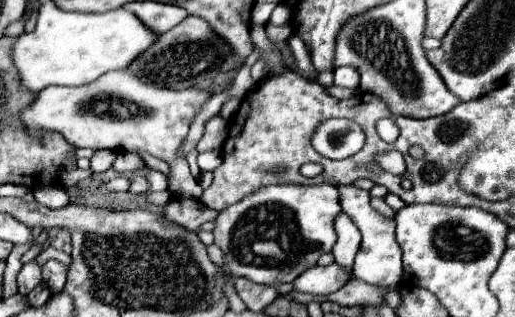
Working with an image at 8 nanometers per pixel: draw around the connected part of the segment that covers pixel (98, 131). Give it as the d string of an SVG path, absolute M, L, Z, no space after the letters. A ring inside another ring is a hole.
M111 71L83 87L45 87L45 91L39 91L35 101L21 113L21 121L25 121L31 135L39 135L39 129L59 131L77 149L93 147L113 151L147 151L169 164L171 174L168 189L171 193L200 200L203 188L192 176L180 149L193 117L209 97L211 93L205 89L189 87L183 91L173 91L167 87L157 87L155 83L145 83L131 71ZM105 99L135 103L139 113L129 119L121 119L111 113L95 113L93 105Z

